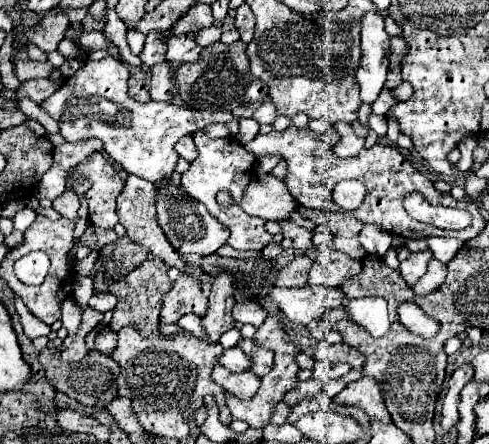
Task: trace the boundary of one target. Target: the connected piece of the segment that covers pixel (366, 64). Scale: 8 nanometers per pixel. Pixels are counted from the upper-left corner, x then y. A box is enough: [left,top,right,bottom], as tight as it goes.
[357,12,389,104]

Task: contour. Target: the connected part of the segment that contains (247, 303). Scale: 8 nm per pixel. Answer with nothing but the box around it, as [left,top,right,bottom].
[233,300,267,326]

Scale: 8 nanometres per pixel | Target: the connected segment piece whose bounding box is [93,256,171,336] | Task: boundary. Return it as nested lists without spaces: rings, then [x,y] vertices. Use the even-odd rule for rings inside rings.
[[[101,256],[95,260],[95,276],[93,276],[93,290],[99,292],[109,292],[113,296],[117,296],[117,306],[113,308],[112,320],[109,323],[109,329],[117,332],[119,328],[131,324],[137,330],[143,332],[143,336],[151,336],[151,334],[159,334],[157,324],[159,324],[159,310],[161,310],[161,300],[163,294],[171,288],[171,280],[167,278],[167,264],[163,264],[159,258],[149,258],[145,260],[139,268],[131,270],[129,274],[125,274],[119,280],[107,280],[105,276],[105,264],[101,260]]]

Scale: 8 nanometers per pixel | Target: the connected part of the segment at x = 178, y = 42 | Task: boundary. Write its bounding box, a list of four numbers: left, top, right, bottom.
[159,30,201,62]

